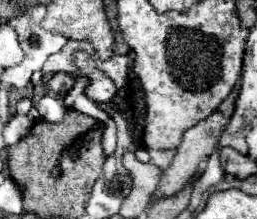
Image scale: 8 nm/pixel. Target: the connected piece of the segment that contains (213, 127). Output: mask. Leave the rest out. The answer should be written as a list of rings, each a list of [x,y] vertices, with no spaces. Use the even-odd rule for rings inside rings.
[[[221,111],[211,113],[195,127],[183,133],[181,145],[177,147],[175,159],[169,169],[161,175],[155,197],[171,197],[183,189],[183,185],[197,173],[199,163],[209,157],[219,143],[221,133],[227,127],[227,117]]]

